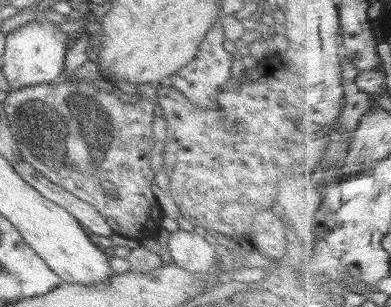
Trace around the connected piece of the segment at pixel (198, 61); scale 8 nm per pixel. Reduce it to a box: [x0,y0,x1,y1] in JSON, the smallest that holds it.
[167,17,233,108]

